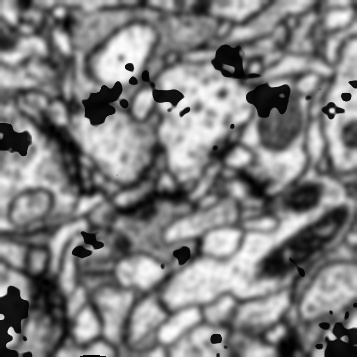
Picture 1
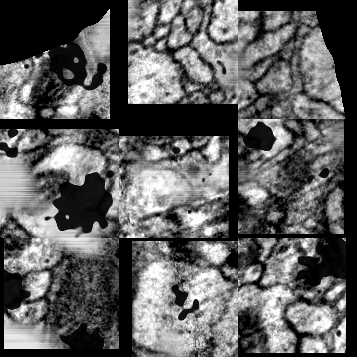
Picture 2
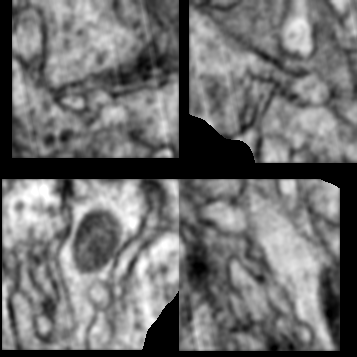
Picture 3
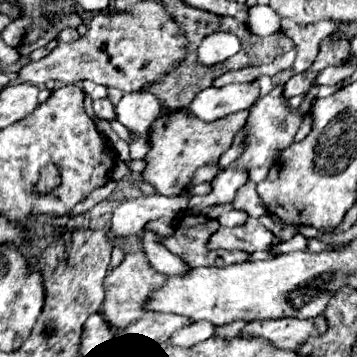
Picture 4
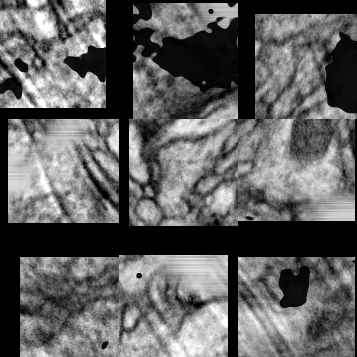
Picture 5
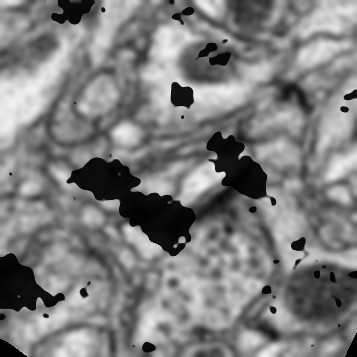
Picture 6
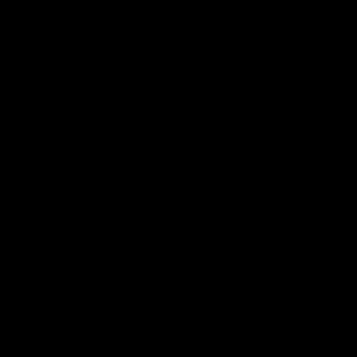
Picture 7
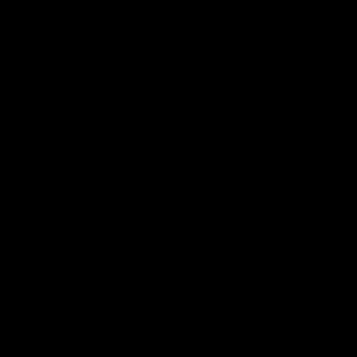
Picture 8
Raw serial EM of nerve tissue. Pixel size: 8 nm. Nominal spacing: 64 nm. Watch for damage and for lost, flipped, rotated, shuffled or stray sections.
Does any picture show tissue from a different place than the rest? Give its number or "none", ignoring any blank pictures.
2

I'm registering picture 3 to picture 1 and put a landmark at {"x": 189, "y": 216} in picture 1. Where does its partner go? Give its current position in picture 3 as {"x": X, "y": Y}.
{"x": 237, "y": 292}

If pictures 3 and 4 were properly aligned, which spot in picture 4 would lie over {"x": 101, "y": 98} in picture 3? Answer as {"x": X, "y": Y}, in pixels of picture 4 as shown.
{"x": 111, "y": 109}

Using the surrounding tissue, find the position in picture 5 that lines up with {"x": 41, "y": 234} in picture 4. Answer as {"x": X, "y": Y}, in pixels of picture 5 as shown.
{"x": 69, "y": 301}

